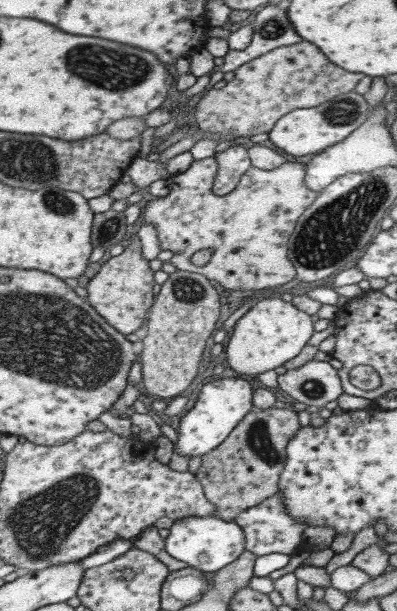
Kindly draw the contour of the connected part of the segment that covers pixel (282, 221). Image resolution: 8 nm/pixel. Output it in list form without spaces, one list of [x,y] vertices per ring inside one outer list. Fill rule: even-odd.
[[[213,155],[201,160],[192,160],[191,164],[180,173],[175,173],[174,175],[169,175],[165,178],[165,182],[169,192],[161,198],[155,198],[153,201],[149,201],[144,207],[144,212],[140,214],[143,217],[143,223],[153,223],[155,225],[155,230],[157,232],[157,238],[159,241],[160,250],[171,250],[173,252],[172,258],[169,260],[177,271],[192,272],[203,275],[209,280],[215,280],[220,286],[227,290],[259,290],[261,288],[277,287],[279,285],[285,284],[292,280],[295,276],[295,269],[291,262],[289,262],[287,256],[287,243],[289,235],[295,226],[296,220],[299,215],[313,202],[316,197],[317,192],[309,190],[303,184],[303,177],[305,172],[305,167],[303,163],[296,161],[285,161],[281,166],[274,168],[273,170],[261,170],[250,166],[237,181],[237,184],[223,196],[213,194],[213,189],[216,188],[218,164],[216,163],[215,157]],[[197,250],[211,250],[211,255],[209,260],[203,266],[195,266],[189,261],[189,257],[193,252]]]

